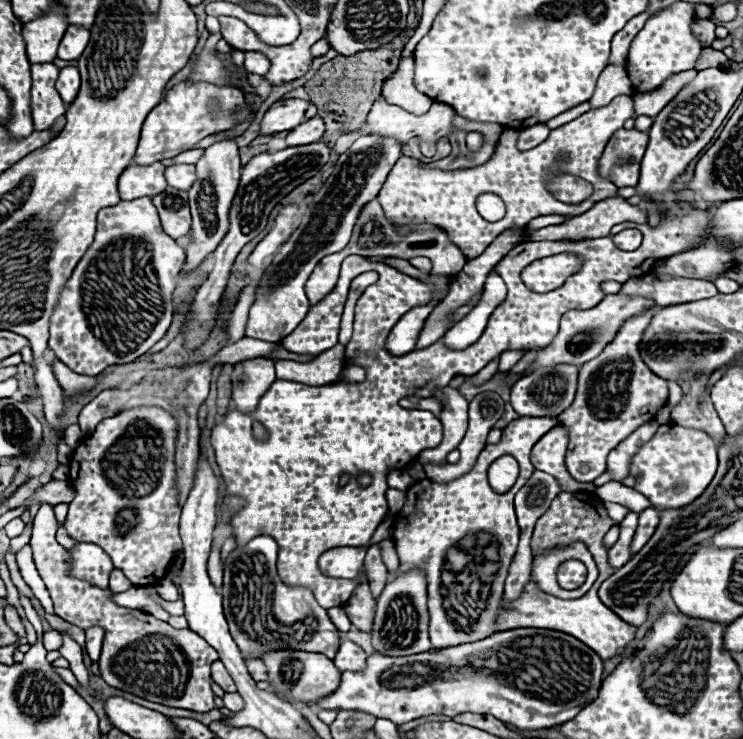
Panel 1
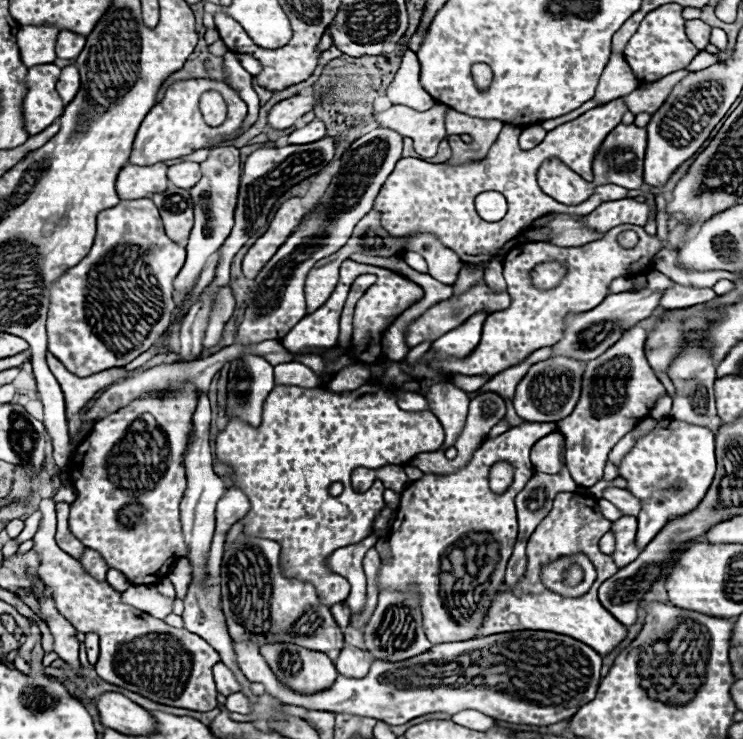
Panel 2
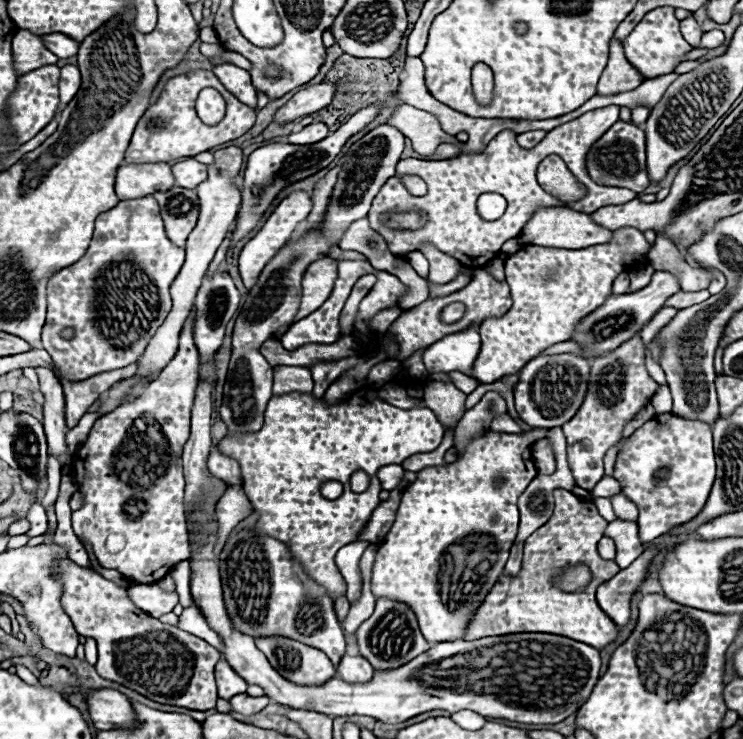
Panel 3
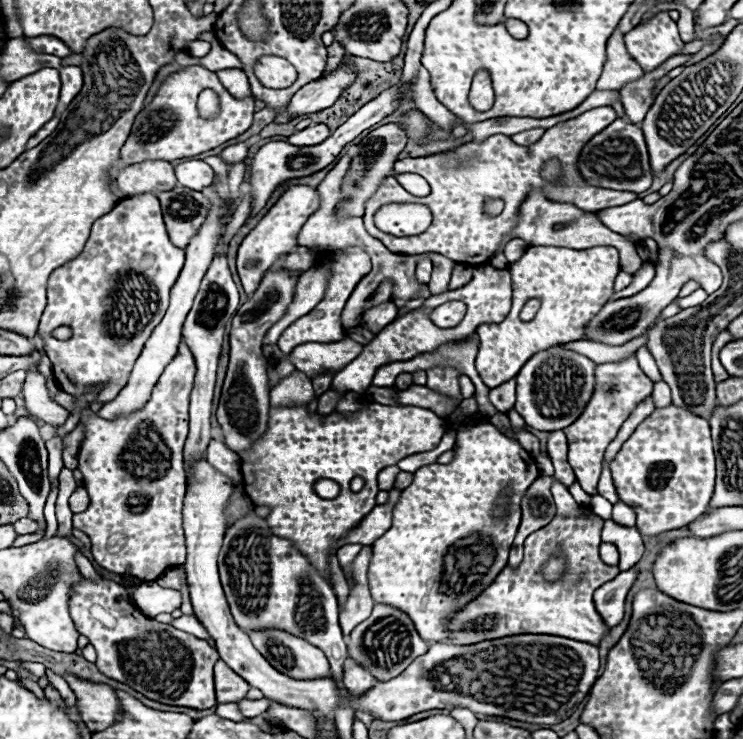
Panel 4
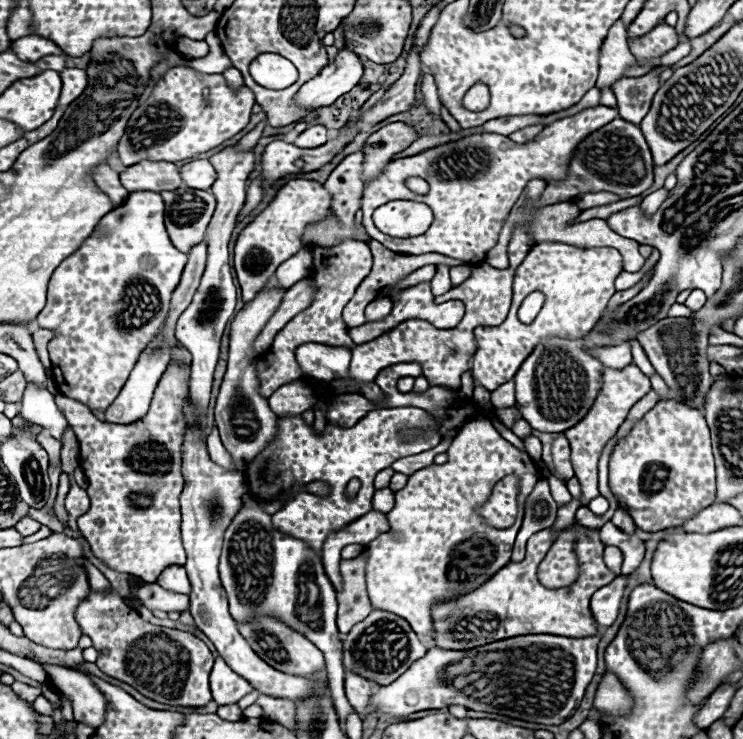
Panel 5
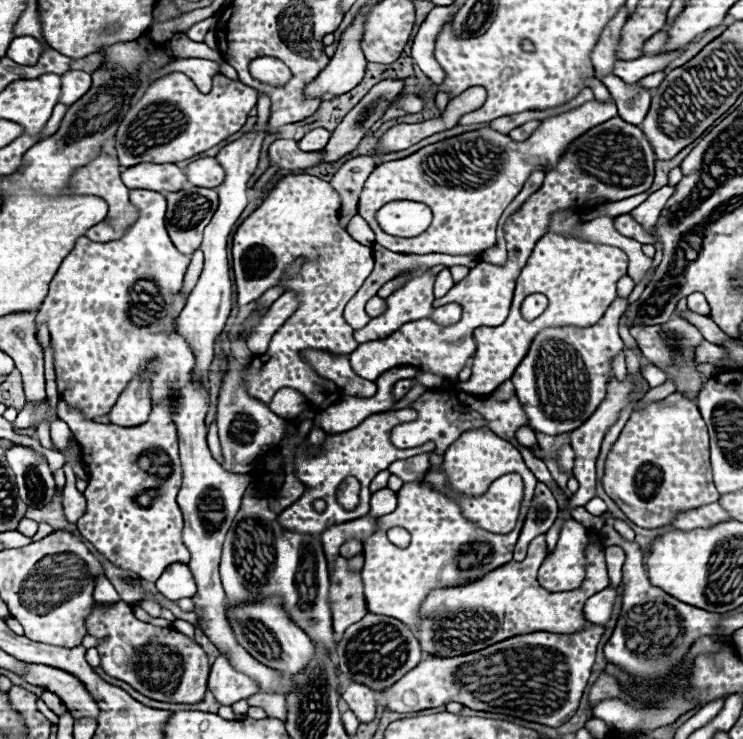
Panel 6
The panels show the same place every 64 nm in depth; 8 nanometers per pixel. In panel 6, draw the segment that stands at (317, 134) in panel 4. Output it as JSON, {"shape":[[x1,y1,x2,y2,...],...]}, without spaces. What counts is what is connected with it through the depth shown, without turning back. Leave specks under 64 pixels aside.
{"shape":[[314,128,302,140,298,140,298,148,304,152,318,152,326,148,328,140,330,140,330,132,326,128]]}

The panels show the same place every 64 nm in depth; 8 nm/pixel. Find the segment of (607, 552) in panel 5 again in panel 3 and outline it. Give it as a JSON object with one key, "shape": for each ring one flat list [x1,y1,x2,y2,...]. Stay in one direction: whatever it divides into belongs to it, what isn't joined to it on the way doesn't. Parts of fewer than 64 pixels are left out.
{"shape":[[604,536,604,538,598,542,598,552,600,552,602,558,606,558,606,560,614,560,614,556,616,556,614,542,612,542,608,536]]}

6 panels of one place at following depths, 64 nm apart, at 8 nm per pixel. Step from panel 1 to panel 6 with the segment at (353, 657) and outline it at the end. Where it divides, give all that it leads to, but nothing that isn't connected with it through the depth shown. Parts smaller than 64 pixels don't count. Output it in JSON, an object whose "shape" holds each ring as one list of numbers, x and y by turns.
{"shape":[[348,682,346,690,342,692,344,702,350,706,350,710,358,716,360,722,370,722,376,714,376,700,374,700,374,690,358,684,358,682]]}

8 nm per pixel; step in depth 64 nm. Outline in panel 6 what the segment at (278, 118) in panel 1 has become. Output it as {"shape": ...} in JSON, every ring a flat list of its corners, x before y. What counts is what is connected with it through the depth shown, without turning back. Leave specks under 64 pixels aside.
{"shape":[[356,14,354,22,344,30,336,54,330,58,328,66,312,80,304,94,310,98,332,100,340,94,346,94,354,86,360,84,366,70,366,58,360,50,360,38,364,28,364,14]]}

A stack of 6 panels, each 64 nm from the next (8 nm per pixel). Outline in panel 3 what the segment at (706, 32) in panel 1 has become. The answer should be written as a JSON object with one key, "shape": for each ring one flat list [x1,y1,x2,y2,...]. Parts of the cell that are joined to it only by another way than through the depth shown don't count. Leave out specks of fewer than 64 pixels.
{"shape":[[684,18,682,20,682,34,684,38,692,44,692,46,700,46,700,40,704,36,704,30,700,28,700,24,694,18]]}

